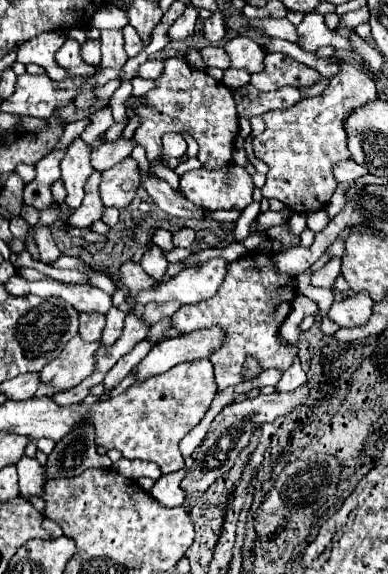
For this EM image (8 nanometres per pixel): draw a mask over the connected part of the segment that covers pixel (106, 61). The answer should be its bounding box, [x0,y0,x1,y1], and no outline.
[101,30,127,68]

